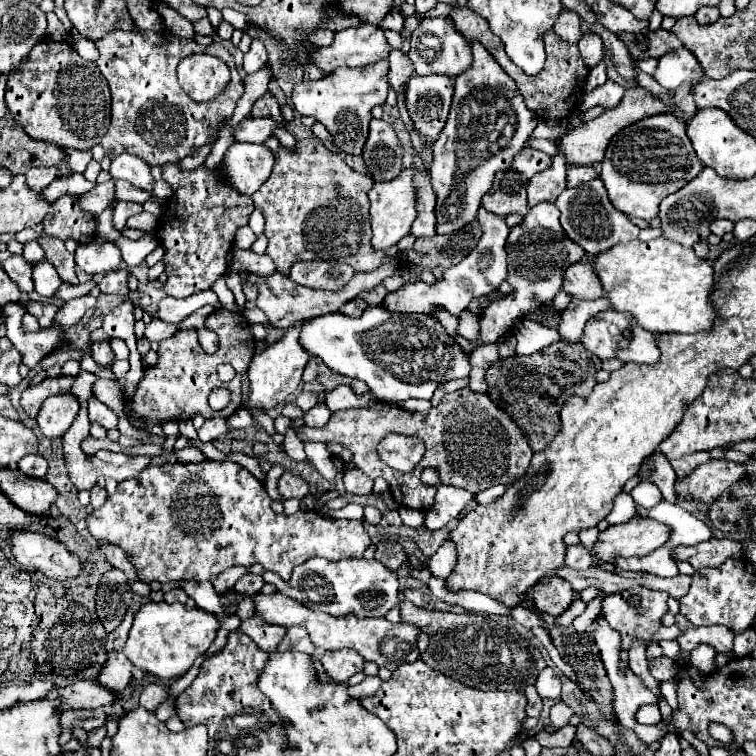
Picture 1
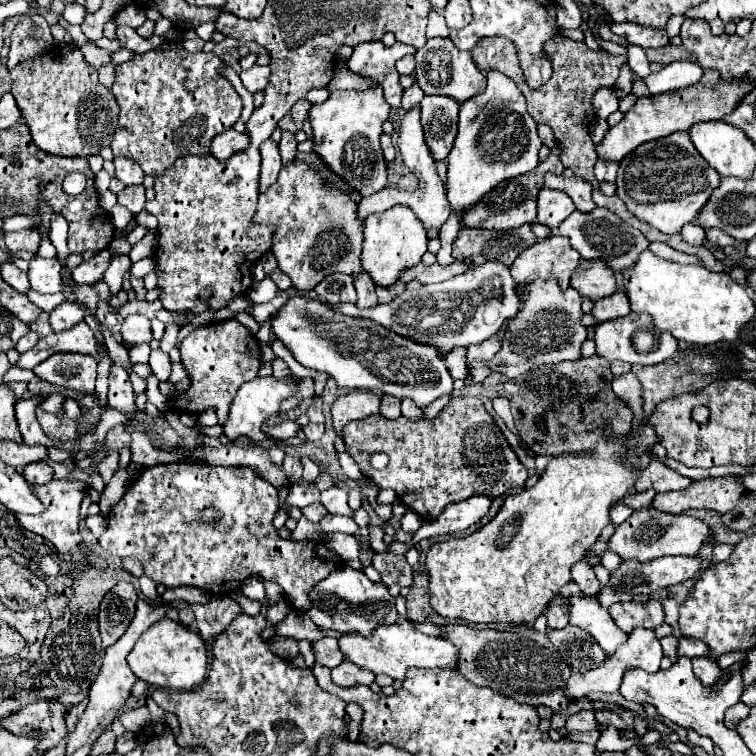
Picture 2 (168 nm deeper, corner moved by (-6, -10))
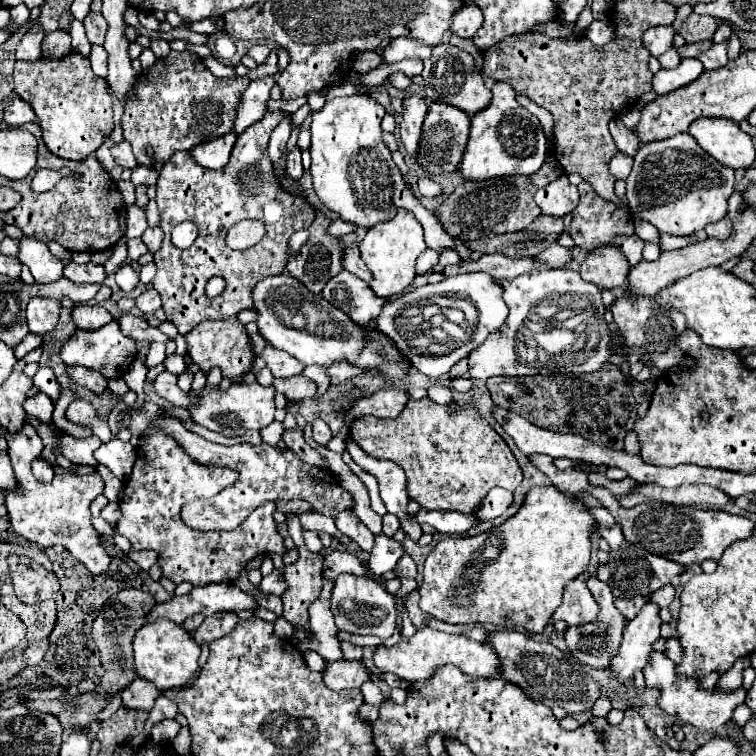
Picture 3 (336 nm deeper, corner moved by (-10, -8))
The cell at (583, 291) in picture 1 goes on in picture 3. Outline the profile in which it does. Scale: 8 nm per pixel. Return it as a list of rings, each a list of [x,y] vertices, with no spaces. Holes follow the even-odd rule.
[[[600,246],[592,250],[580,264],[580,276],[602,290],[624,288],[628,282],[628,260],[614,246]]]

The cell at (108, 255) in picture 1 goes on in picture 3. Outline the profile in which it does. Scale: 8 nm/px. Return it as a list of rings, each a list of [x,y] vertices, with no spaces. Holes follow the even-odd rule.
[[[70,262],[68,266],[64,266],[64,276],[72,282],[98,282],[98,284],[102,284],[106,278],[104,268],[94,262],[88,262],[88,264]]]

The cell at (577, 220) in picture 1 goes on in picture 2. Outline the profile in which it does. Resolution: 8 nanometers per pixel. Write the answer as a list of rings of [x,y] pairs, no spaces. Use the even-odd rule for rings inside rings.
[[[594,208],[592,212],[572,212],[564,224],[560,224],[558,234],[566,236],[570,240],[570,246],[580,252],[586,260],[604,260],[614,272],[622,272],[624,268],[632,268],[636,260],[640,258],[640,252],[648,248],[648,240],[644,234],[640,234],[636,228],[630,228],[624,224],[616,214],[612,214],[606,208]]]

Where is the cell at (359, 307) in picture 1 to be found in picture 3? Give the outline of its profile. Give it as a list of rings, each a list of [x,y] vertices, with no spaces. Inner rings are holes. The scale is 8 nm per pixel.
[[[352,246],[352,248],[348,248],[348,250],[344,252],[344,268],[346,268],[350,274],[362,278],[366,284],[372,282],[372,272],[368,272],[368,266],[362,262],[358,246]]]

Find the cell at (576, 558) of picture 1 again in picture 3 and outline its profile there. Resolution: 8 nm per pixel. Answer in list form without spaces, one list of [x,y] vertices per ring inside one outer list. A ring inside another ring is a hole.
[[[592,574],[592,576],[586,580],[586,586],[590,588],[592,596],[594,596],[596,602],[600,604],[600,618],[598,618],[596,622],[592,622],[592,624],[568,626],[568,630],[564,632],[564,638],[566,638],[566,646],[568,646],[570,654],[572,654],[578,662],[582,662],[582,664],[586,664],[586,666],[590,666],[590,668],[606,668],[608,662],[610,662],[610,658],[612,658],[612,654],[616,654],[616,650],[618,650],[618,646],[620,646],[620,638],[622,638],[622,632],[624,632],[626,620],[624,620],[624,616],[614,608],[614,596],[612,596],[612,592],[610,592],[610,588],[608,588],[606,582],[598,580],[596,574]]]

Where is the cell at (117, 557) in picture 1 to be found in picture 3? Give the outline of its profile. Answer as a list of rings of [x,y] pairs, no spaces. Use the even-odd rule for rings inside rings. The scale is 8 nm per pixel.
[[[140,550],[140,552],[128,552],[128,558],[134,560],[142,570],[150,570],[156,564],[156,552],[152,550]]]

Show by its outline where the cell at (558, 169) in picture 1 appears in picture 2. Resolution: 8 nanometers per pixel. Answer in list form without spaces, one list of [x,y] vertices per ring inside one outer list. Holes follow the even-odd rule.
[[[542,188],[538,192],[538,222],[548,228],[558,228],[570,212],[574,212],[572,198],[566,192]]]

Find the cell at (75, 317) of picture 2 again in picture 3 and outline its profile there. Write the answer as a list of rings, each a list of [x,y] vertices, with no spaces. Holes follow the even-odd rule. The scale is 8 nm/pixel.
[[[84,304],[84,306],[74,306],[72,310],[72,320],[80,330],[98,330],[100,326],[108,324],[112,316],[100,306],[100,304]]]

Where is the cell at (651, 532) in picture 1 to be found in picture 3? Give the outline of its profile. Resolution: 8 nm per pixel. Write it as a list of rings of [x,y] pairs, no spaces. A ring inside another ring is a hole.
[[[588,486],[586,492],[590,492],[594,498],[598,498],[616,518],[620,524],[624,538],[632,544],[638,544],[640,548],[664,556],[668,560],[674,560],[682,566],[690,564],[702,564],[706,558],[720,560],[722,552],[734,542],[752,536],[754,522],[742,516],[732,516],[728,512],[720,510],[700,510],[694,506],[672,506],[664,502],[644,502],[634,508],[622,508],[616,498],[606,488]]]

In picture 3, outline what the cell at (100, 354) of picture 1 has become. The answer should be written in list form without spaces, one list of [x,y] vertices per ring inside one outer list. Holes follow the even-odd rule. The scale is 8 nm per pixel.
[[[160,414],[150,420],[148,430],[164,430],[168,436],[172,436],[178,442],[178,446],[188,456],[192,456],[200,464],[226,466],[240,474],[234,488],[222,490],[220,494],[216,494],[210,500],[196,500],[196,502],[188,502],[182,506],[182,520],[186,526],[190,526],[194,530],[234,530],[256,506],[260,506],[262,502],[268,502],[268,500],[272,500],[272,502],[298,500],[298,498],[308,500],[312,504],[314,512],[320,512],[320,514],[332,516],[332,518],[336,518],[336,514],[342,510],[350,510],[354,504],[350,492],[346,492],[328,470],[304,464],[292,450],[284,450],[278,446],[264,444],[264,442],[258,446],[212,444],[206,438],[202,438],[190,430],[184,430],[184,426],[176,424],[174,418],[160,416]]]

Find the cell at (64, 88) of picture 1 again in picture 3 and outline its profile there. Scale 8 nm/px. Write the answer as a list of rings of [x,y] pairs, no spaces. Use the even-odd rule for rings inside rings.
[[[70,52],[64,58],[38,58],[34,62],[18,60],[14,68],[16,94],[26,100],[42,128],[42,140],[48,150],[66,160],[84,160],[94,154],[114,130],[112,100],[106,92],[106,80],[98,78],[88,58]]]

